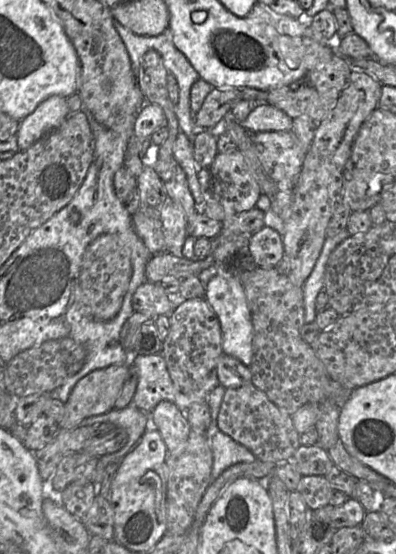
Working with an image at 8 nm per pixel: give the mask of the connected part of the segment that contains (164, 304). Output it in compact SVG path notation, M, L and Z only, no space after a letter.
M146 281L135 291L132 298L135 311L155 316L169 315L174 308L168 293L159 283Z

